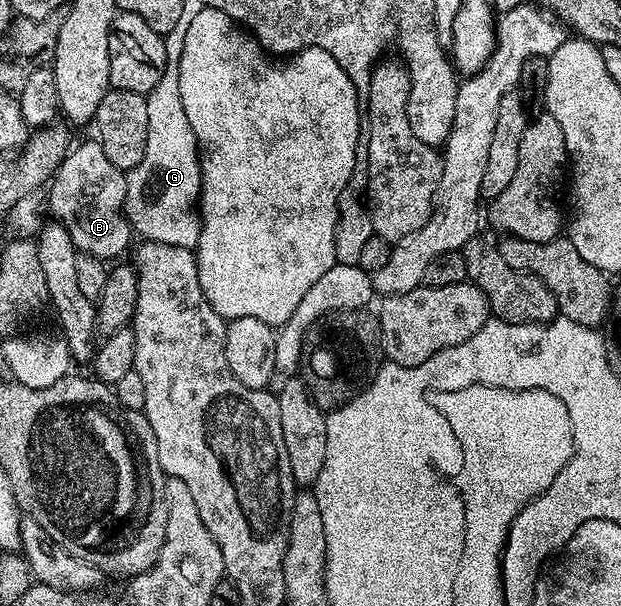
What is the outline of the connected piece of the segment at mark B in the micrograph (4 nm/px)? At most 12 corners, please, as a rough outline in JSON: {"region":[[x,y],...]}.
{"region":[[97,139],[71,147],[48,185],[79,253],[131,247],[126,172]]}

